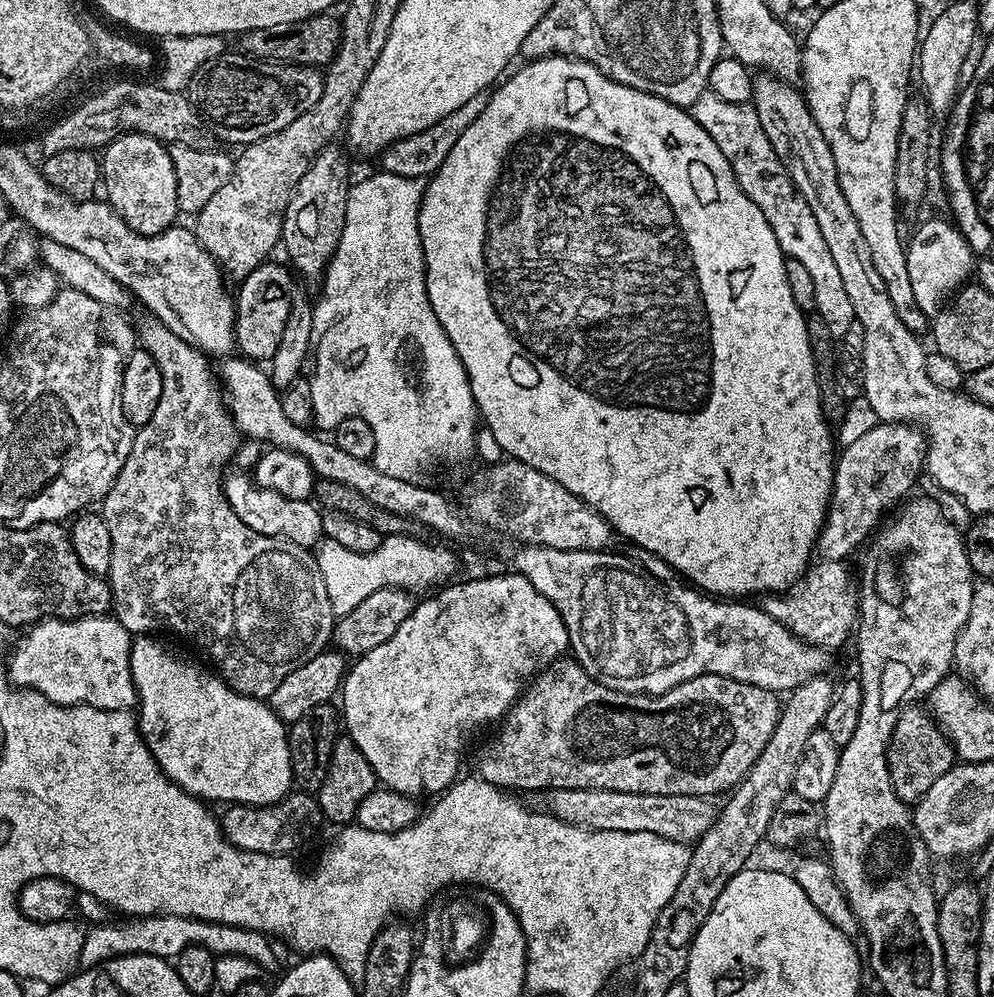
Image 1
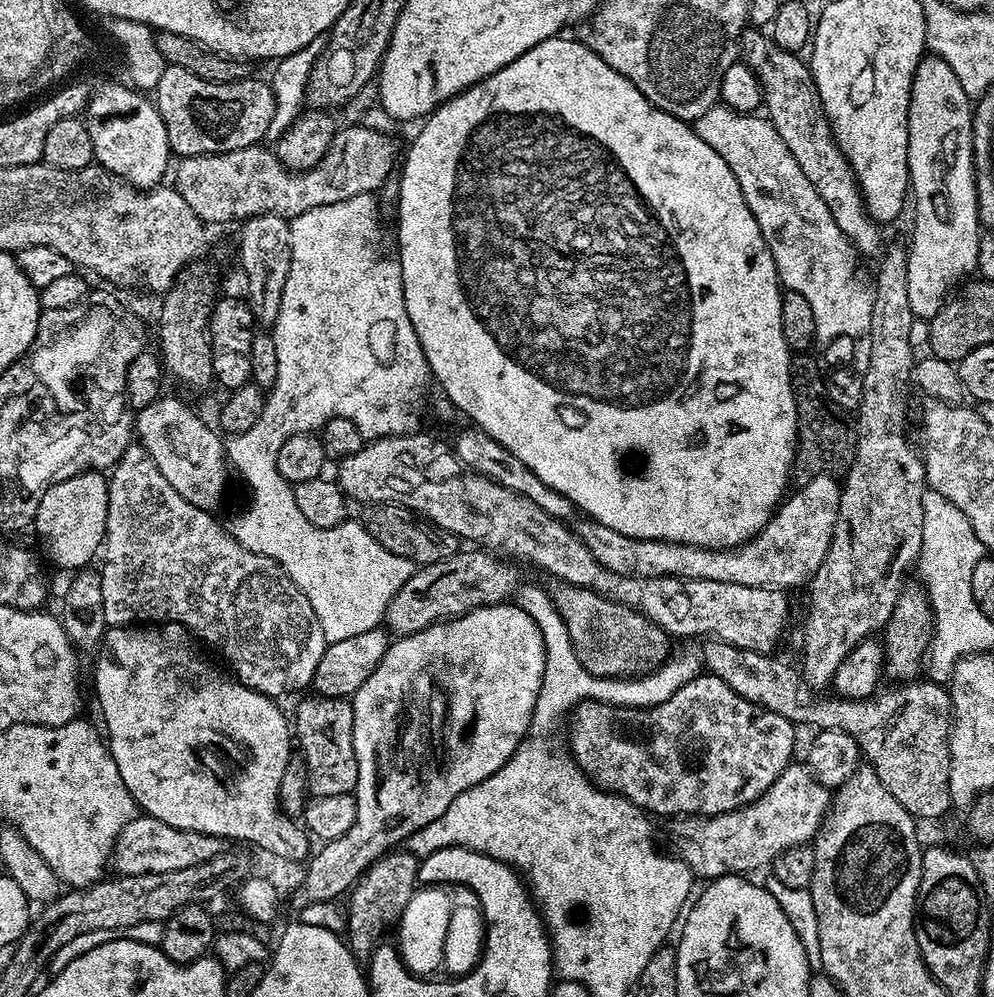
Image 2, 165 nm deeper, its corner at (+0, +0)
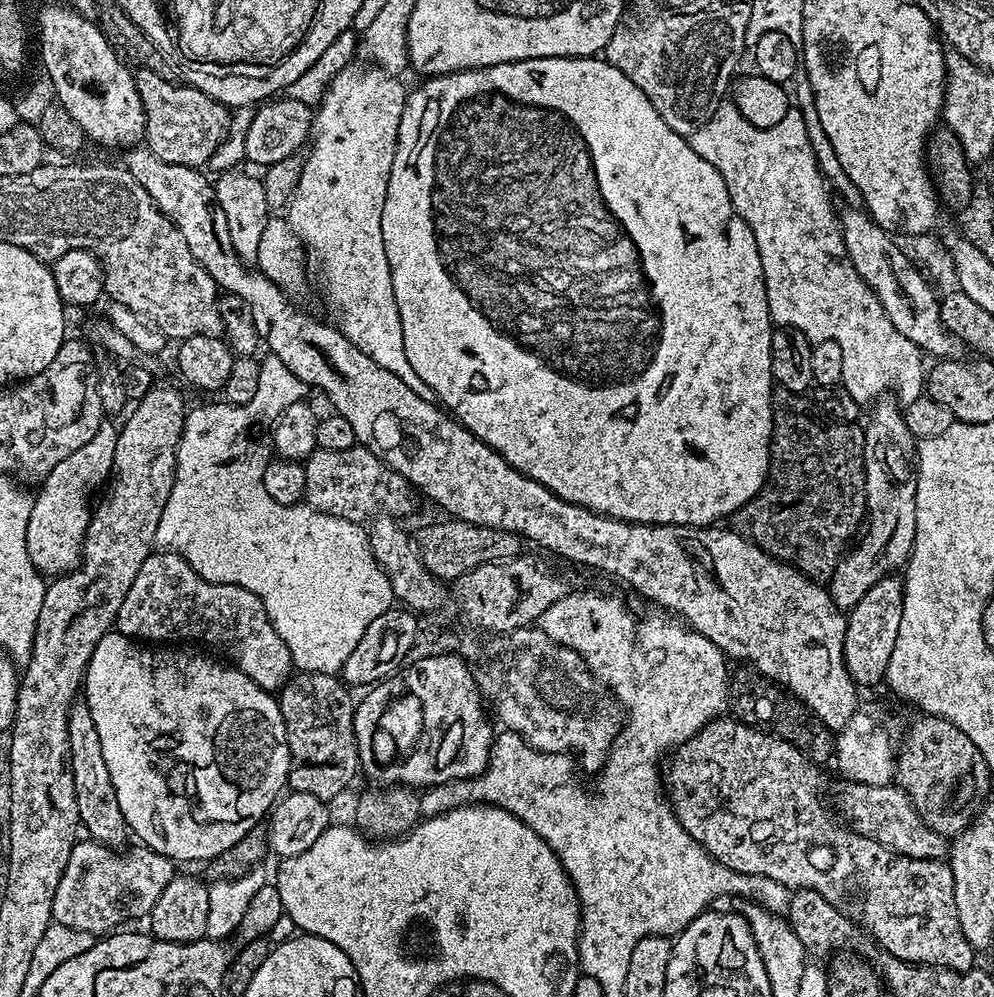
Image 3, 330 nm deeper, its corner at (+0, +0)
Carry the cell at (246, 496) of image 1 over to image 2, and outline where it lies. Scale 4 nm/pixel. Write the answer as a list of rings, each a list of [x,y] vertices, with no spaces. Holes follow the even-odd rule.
[[[168,394],[139,409],[134,416],[135,435],[166,482],[170,482],[182,498],[205,510],[215,509],[215,504],[223,498],[230,473],[225,441],[220,441],[221,433],[213,428],[188,405]]]

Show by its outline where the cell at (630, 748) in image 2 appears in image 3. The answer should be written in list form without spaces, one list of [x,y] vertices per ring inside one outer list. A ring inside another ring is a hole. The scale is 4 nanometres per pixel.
[[[713,718],[706,726],[684,741],[671,753],[672,761],[662,772],[662,787],[668,798],[668,805],[672,807],[672,813],[678,818],[680,825],[692,835],[702,845],[711,856],[720,861],[722,866],[726,866],[735,872],[741,872],[747,876],[765,876],[790,890],[797,888],[812,888],[830,906],[840,908],[849,917],[860,916],[859,923],[868,927],[868,932],[885,948],[888,956],[893,956],[899,960],[905,960],[908,964],[932,964],[935,968],[949,968],[955,972],[969,972],[977,963],[977,949],[966,942],[966,934],[962,932],[958,918],[958,906],[954,904],[954,874],[951,863],[944,860],[909,860],[907,858],[897,858],[888,849],[878,842],[871,840],[869,836],[863,836],[852,831],[847,823],[841,822],[834,815],[831,807],[824,808],[824,776],[821,765],[812,763],[808,757],[802,755],[790,742],[786,742],[779,734],[773,734],[763,728],[755,727],[751,724],[743,724],[735,718]]]

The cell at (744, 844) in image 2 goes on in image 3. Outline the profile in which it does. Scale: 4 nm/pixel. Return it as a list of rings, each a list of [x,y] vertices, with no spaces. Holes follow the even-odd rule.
[[[865,784],[843,785],[840,797],[835,807],[840,807],[839,815],[850,822],[852,831],[869,836],[874,842],[888,849],[900,858],[909,860],[944,860],[949,855],[949,841],[942,834],[930,830],[926,822],[914,810],[910,798],[900,788],[887,784],[886,786],[866,786]]]

